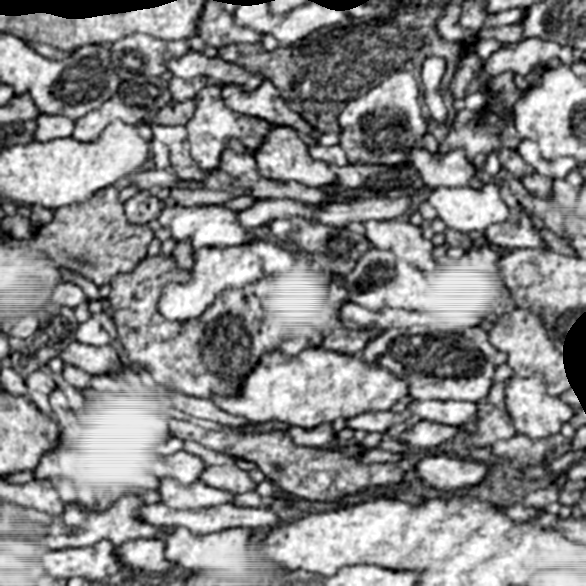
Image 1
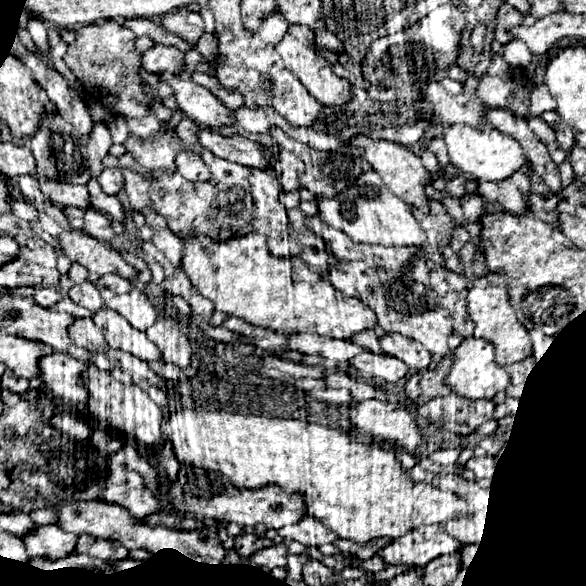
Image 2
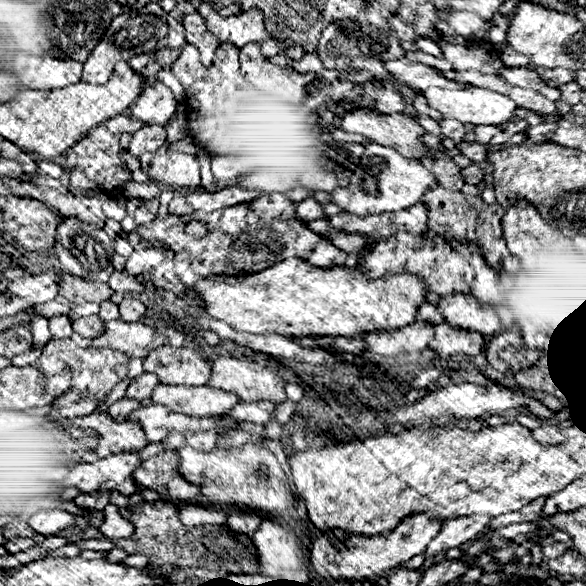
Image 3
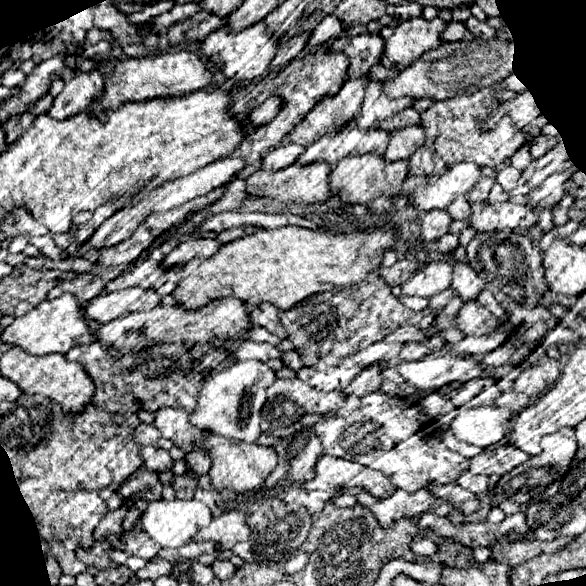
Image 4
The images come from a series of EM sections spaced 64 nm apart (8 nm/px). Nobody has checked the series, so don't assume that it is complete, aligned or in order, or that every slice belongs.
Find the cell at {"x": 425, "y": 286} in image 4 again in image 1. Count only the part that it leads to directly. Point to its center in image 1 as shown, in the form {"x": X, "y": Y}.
{"x": 89, "y": 333}

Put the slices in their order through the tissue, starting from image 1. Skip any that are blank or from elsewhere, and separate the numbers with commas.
1, 2, 3, 4

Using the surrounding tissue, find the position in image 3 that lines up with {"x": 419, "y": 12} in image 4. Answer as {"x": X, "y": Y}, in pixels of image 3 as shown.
{"x": 77, "y": 498}

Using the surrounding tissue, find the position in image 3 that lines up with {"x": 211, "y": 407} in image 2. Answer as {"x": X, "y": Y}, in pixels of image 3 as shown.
{"x": 332, "y": 443}

